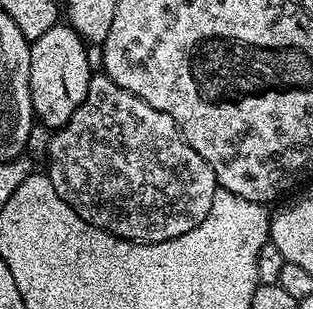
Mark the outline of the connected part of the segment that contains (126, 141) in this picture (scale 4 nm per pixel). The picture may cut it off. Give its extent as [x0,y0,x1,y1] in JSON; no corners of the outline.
[47,73,219,243]

